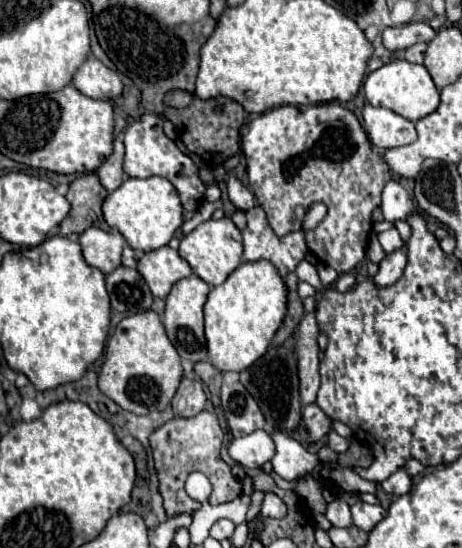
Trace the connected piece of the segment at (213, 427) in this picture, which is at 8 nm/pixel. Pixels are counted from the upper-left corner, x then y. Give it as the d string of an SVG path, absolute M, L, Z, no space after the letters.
M201 411L199 415L185 419L185 417L175 417L171 421L167 421L163 427L159 427L157 431L153 431L153 435L149 437L151 449L153 449L153 459L155 459L155 469L159 475L159 491L163 495L163 505L167 511L167 517L179 515L179 513L195 513L201 503L193 501L187 493L185 493L185 479L191 471L203 471L213 485L213 493L209 497L211 505L221 505L227 501L233 501L235 497L239 497L241 491L241 483L233 477L231 467L219 457L219 449L223 443L223 429L219 425L219 419L215 413L209 411Z

